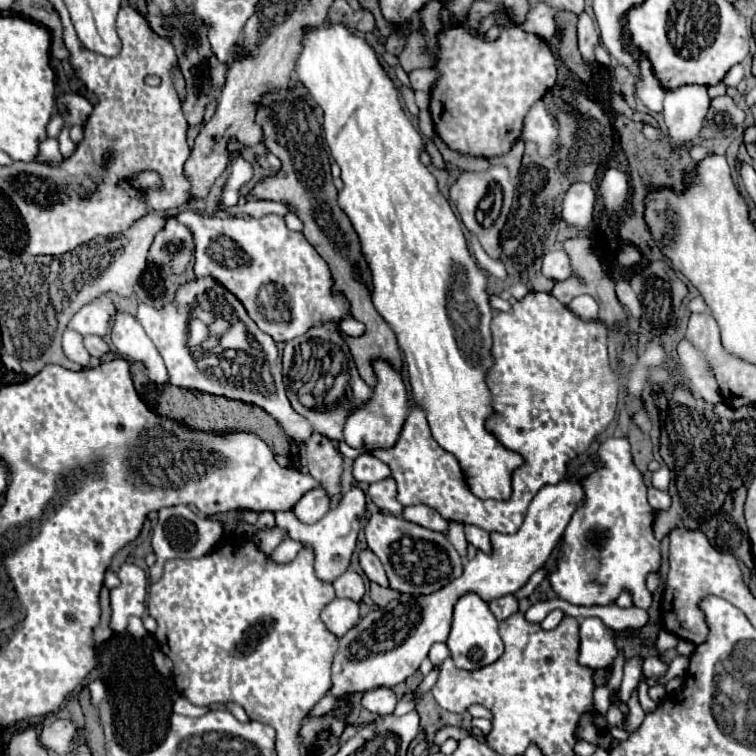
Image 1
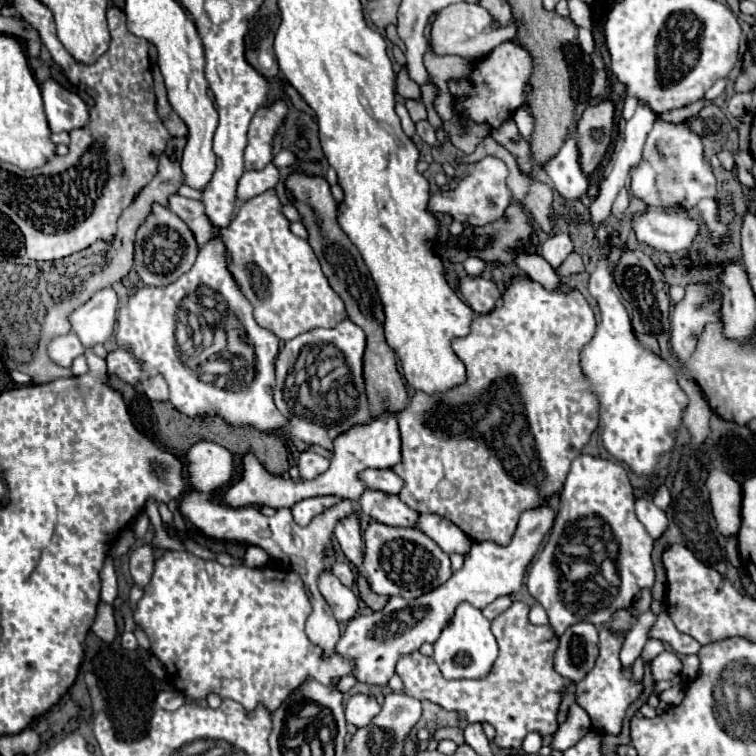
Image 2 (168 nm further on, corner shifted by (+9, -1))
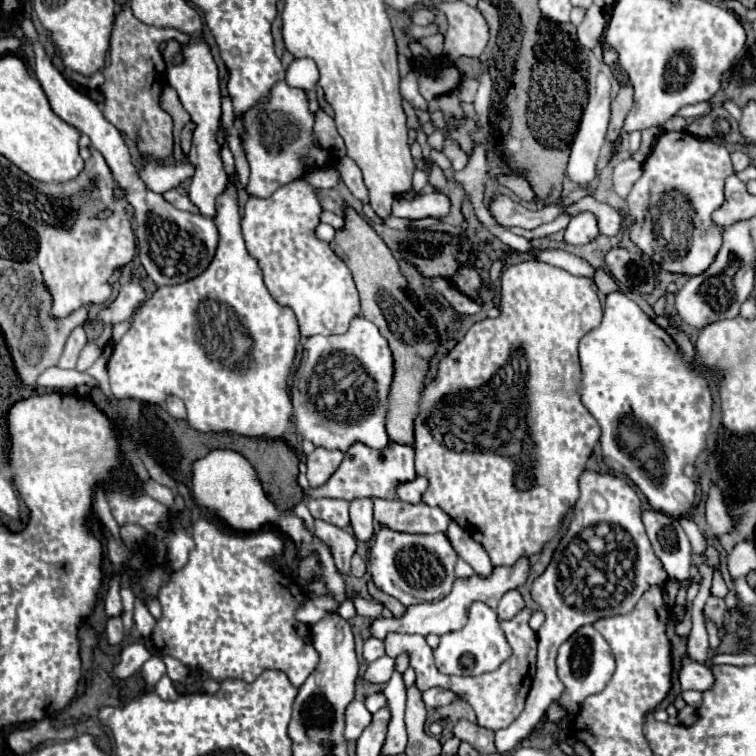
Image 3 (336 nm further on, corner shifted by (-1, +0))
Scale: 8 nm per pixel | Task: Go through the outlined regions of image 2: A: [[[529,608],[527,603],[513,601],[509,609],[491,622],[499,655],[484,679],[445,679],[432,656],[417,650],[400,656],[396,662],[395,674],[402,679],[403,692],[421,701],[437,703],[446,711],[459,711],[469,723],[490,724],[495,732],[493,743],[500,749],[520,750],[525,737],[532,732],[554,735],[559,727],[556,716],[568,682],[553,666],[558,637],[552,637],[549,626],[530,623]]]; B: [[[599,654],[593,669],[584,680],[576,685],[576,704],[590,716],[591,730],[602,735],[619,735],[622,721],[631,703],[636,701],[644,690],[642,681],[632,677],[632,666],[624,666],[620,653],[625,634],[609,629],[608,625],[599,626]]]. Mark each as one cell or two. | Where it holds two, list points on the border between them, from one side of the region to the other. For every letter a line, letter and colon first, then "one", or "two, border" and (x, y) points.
A: one
B: one

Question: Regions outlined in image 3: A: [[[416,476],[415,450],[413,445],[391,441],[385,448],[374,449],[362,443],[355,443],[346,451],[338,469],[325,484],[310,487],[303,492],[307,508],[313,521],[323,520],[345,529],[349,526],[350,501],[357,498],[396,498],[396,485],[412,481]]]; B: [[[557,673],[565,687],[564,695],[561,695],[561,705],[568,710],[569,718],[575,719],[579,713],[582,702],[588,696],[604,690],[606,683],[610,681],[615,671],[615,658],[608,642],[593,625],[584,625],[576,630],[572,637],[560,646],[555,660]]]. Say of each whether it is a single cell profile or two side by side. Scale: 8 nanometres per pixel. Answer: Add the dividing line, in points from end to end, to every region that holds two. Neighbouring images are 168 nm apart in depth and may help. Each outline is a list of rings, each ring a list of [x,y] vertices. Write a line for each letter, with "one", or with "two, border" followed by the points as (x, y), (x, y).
A: two, border (306, 500), (318, 497), (332, 497), (343, 498), (349, 501)
B: one

